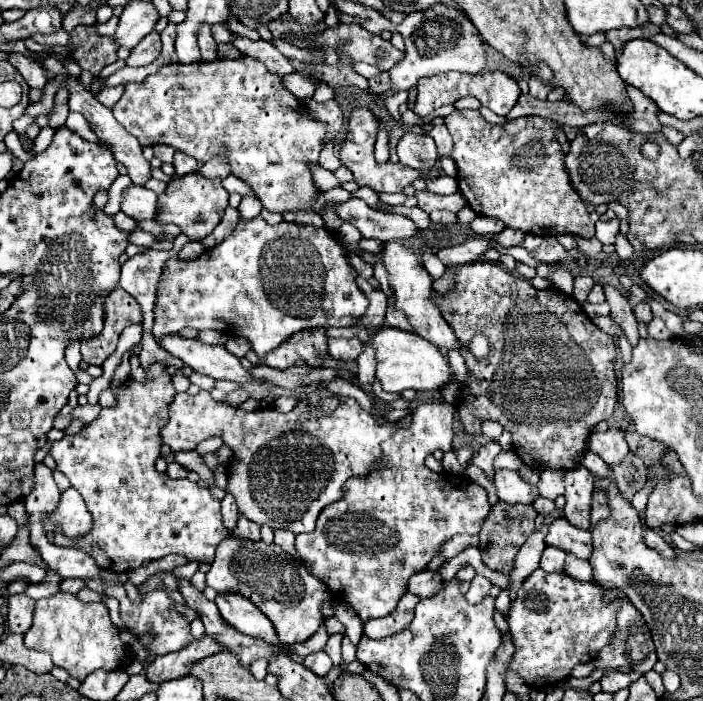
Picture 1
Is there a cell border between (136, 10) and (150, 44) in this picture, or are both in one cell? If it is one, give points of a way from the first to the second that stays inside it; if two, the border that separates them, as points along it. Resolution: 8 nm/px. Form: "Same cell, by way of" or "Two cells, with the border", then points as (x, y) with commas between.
Two cells, with the border (132, 50), (139, 44), (139, 41), (141, 41), (141, 39), (143, 39), (145, 35), (148, 35), (149, 33), (151, 33), (151, 31), (154, 31)

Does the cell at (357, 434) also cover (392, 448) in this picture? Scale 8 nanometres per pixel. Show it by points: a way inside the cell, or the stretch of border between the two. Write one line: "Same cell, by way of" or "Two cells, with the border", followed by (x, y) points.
Two cells, with the border (383, 466), (386, 465), (386, 457), (383, 457), (381, 444), (387, 439), (393, 438), (393, 435), (396, 435), (396, 432), (400, 430)

